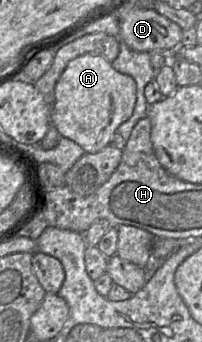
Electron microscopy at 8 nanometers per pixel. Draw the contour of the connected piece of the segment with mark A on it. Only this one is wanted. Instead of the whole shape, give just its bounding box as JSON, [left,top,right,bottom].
[51,53,137,153]

